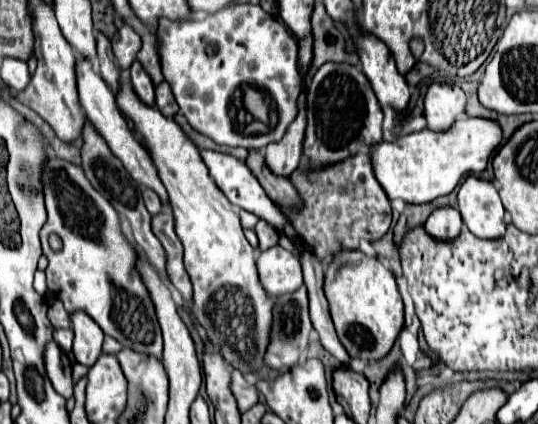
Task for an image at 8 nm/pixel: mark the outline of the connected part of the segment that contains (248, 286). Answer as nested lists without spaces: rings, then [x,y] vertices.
[[[128,81],[122,83],[116,103],[122,113],[134,121],[136,131],[146,143],[152,161],[156,161],[154,165],[158,167],[160,179],[168,191],[176,221],[176,235],[184,245],[184,267],[194,287],[192,315],[196,323],[228,365],[242,373],[260,371],[264,367],[274,303],[262,289],[256,271],[256,251],[242,233],[234,205],[216,187],[198,147],[188,141],[174,119],[160,115],[154,107],[142,105]]]

